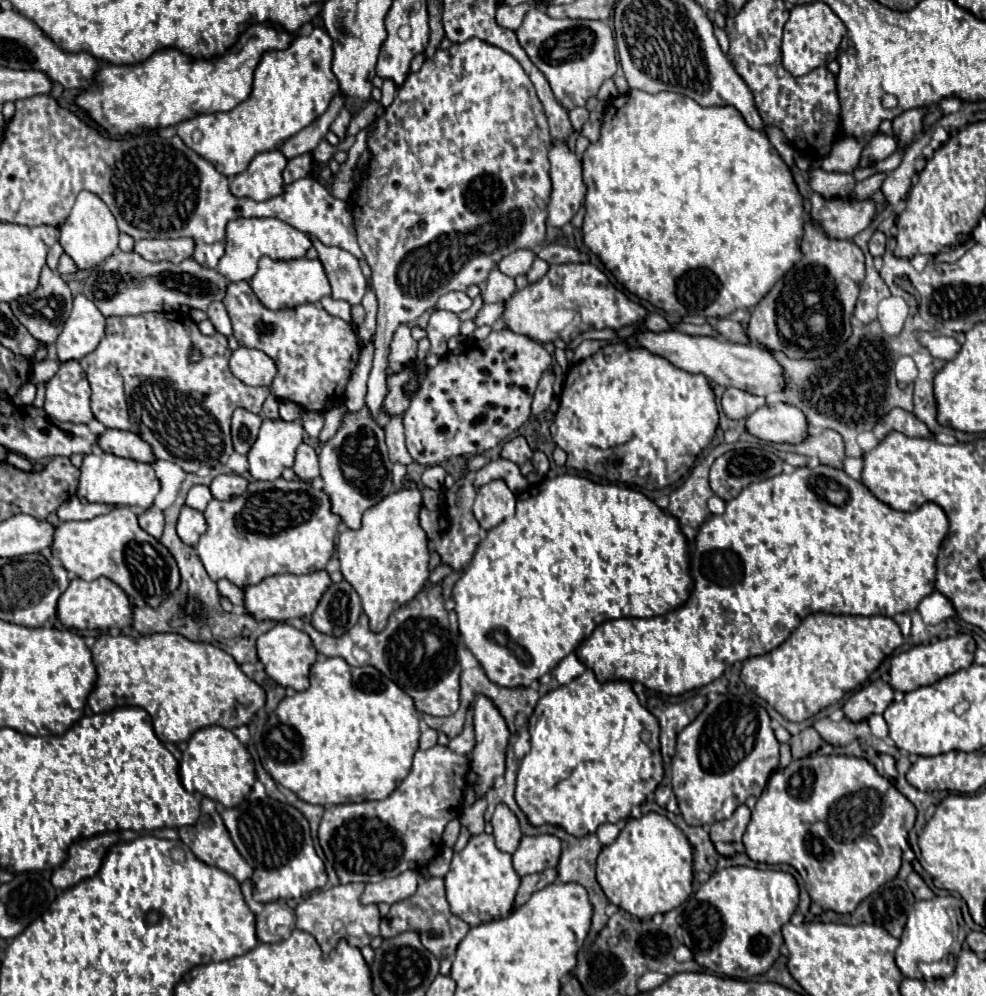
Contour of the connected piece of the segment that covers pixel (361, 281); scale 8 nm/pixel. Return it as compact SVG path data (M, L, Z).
M310 236L310 240L312 246L318 250L318 258L328 274L332 286L332 298L346 300L350 304L360 304L366 292L366 278L360 270L358 258L342 248L326 246L314 236Z

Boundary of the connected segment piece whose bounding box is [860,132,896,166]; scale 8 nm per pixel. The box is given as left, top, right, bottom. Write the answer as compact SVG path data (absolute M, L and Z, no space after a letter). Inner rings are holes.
M878 132L878 134L866 144L860 166L870 164L872 160L884 160L896 150L896 140L894 140L892 136L880 136L880 134L882 134L882 132Z

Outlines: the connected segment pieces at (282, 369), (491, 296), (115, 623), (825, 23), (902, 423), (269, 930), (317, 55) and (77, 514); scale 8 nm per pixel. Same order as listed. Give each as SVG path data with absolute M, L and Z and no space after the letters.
M244 280L230 282L222 302L228 310L234 336L240 346L262 350L276 362L278 374L270 388L280 400L290 400L310 412L324 412L344 402L346 382L360 356L352 324L330 316L318 304L268 310L260 304L258 296Z
M492 270L482 296L484 296L486 304L492 304L492 302L508 300L508 296L512 296L512 292L516 292L514 280L510 276L504 276L500 270Z
M82 578L70 580L70 586L64 590L64 594L58 600L58 620L76 630L108 630L108 628L126 628L132 624L132 608L128 602L128 596L120 586L116 586L108 578L98 578L92 582L86 582Z
M824 2L800 4L790 10L790 18L784 26L782 38L782 64L792 76L804 76L818 66L828 66L838 56L838 46L842 36L846 34L846 26L842 20L830 10Z
M892 408L892 412L882 416L880 422L876 424L876 428L872 428L872 434L878 440L882 440L892 430L898 430L898 432L902 432L906 436L914 436L914 438L930 438L932 436L924 422L920 422L912 412L906 412L902 408Z
M283 901L267 903L256 920L260 942L280 942L290 936L295 928L294 910Z
M314 28L312 34L294 38L290 48L286 48L286 50L266 52L262 56L260 64L256 66L254 90L252 90L248 100L244 100L242 104L238 104L234 110L228 110L228 112L196 114L194 118L180 122L176 126L178 128L178 136L184 140L184 144L188 148L198 152L208 162L212 162L214 168L218 172L222 172L224 176L230 178L230 176L236 176L236 174L244 172L246 166L250 164L250 160L256 154L280 148L280 144L284 144L284 140L288 140L290 136L298 134L302 128L306 128L318 116L322 116L326 112L332 96L340 90L338 80L332 74L332 58L334 58L332 40L330 40L330 36L326 34L324 28Z
M72 496L56 512L60 520L90 520L104 512L110 512L112 508L116 508L116 504L82 504L78 496Z

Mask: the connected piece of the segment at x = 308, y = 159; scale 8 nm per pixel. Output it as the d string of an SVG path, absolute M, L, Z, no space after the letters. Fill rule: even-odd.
M304 154L304 156L296 156L292 160L288 160L288 166L284 170L284 184L292 184L298 178L306 178L312 174L312 156Z

